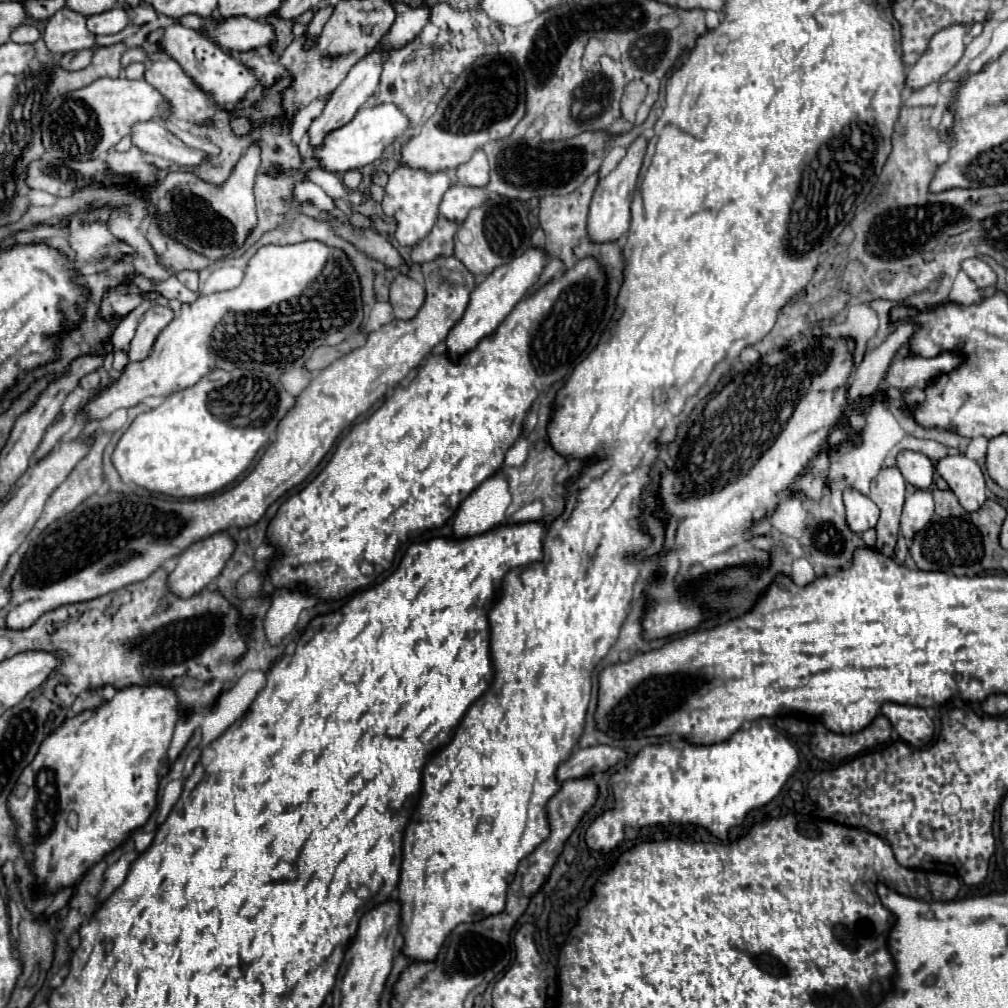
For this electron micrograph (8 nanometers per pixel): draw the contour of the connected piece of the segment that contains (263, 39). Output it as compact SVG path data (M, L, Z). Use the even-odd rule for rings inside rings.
M207 17L201 19L199 31L231 51L249 51L259 45L271 45L275 39L271 25L249 17Z

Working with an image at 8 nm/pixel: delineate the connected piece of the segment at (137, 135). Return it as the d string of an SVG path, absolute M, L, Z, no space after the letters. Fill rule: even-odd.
M161 121L135 123L131 127L131 139L133 139L133 145L137 145L139 149L149 151L151 155L175 161L183 167L199 165L205 157L203 151L185 145L181 139L169 133Z

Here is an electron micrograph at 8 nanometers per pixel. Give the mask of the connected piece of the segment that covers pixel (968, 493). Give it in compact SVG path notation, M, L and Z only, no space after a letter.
M963 453L947 455L937 463L937 473L949 483L959 503L967 511L977 511L987 499L987 485L977 461Z

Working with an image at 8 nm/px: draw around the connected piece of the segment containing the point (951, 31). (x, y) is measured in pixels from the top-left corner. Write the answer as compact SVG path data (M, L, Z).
M955 23L937 31L919 61L907 69L907 85L911 89L921 89L939 81L963 57L967 33L969 25L965 23Z

